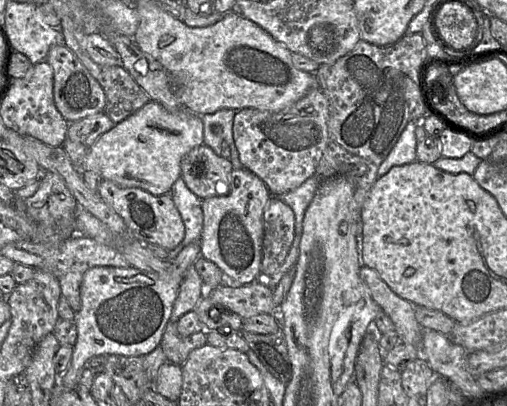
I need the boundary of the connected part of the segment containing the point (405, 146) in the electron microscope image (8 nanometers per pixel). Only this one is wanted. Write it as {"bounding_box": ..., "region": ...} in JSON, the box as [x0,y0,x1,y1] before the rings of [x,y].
{"bounding_box":[377,119,421,178],"region":[[[417,119],[407,123],[397,142],[380,164],[377,171],[378,178],[385,175],[393,166],[399,166],[417,160],[417,139],[415,136],[415,130],[420,122],[421,119]]]}

